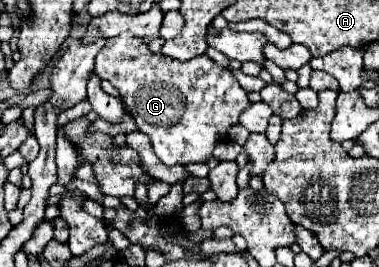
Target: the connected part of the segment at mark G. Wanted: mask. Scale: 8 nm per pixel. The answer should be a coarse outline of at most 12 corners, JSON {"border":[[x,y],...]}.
{"border":[[132,34],[94,72],[168,166],[206,162],[252,106],[206,54]]}

